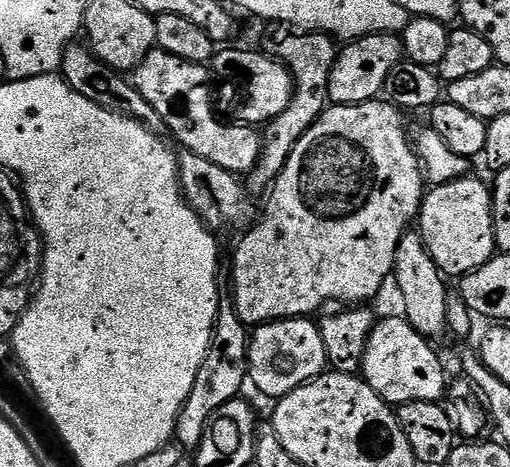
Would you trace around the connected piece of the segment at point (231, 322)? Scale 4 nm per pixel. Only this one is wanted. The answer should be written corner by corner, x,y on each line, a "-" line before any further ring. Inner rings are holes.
223,297
219,300
219,320
215,322
215,336
211,338
209,349
205,353
205,361
201,361
201,369
197,373
197,381
193,381
193,389
181,409
175,422
174,442
184,449
199,446
207,433
207,424
212,417
231,399
240,398
239,391
248,382
247,344
249,342
248,324
242,323
235,308
235,300

